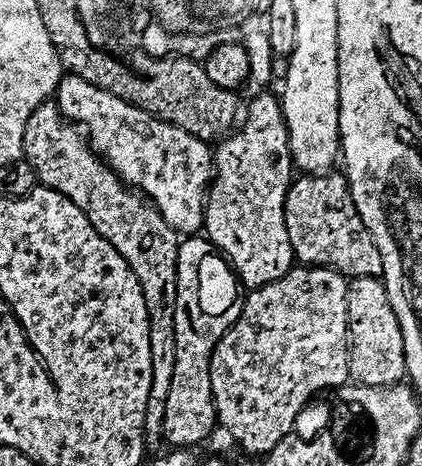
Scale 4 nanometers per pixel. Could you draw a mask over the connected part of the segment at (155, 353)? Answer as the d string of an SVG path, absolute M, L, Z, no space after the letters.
M54 102L42 103L29 117L23 138L23 158L35 171L40 184L60 191L125 257L129 269L141 285L145 297L145 309L149 313L149 365L151 384L143 429L148 448L161 443L165 421L165 397L169 397L169 385L173 382L173 365L177 362L177 333L175 332L175 298L177 297L177 253L180 236L167 224L165 217L150 199L134 187L128 187L94 151L84 132L76 124L59 113Z

